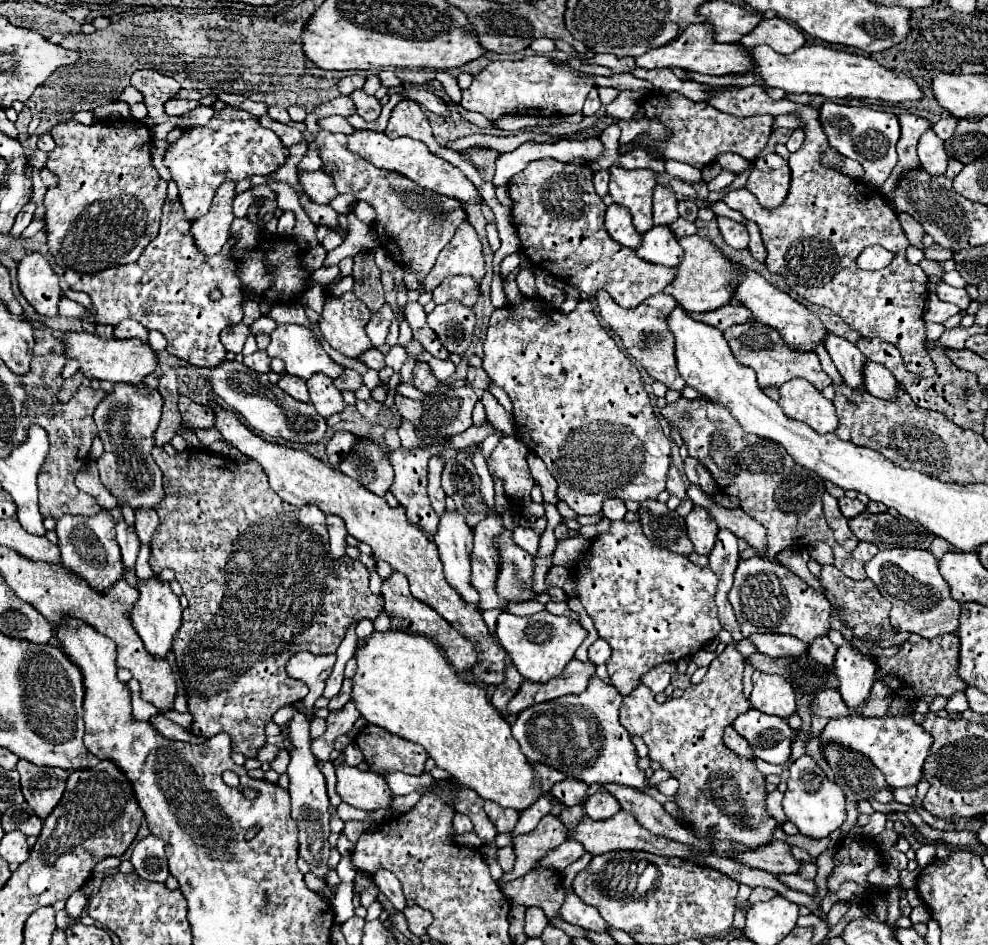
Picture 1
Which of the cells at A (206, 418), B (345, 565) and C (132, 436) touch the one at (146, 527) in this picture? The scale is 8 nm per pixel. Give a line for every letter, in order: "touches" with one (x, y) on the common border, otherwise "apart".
A: apart
B: touches (158, 524)
C: touches (143, 507)

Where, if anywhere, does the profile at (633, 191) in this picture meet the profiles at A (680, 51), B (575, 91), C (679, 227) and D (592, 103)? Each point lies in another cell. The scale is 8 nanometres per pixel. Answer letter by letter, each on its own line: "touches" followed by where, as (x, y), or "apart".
A: apart
B: apart
C: apart
D: apart

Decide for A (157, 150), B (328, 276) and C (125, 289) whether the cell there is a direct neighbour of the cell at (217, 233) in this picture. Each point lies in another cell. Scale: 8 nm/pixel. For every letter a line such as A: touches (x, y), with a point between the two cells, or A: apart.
A: apart
B: apart
C: touches (198, 248)

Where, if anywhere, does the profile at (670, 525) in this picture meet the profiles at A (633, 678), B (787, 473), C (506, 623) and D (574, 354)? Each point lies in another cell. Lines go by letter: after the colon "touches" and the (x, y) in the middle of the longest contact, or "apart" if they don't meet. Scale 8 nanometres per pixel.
A: touches (657, 545)
B: apart
C: apart
D: touches (648, 499)

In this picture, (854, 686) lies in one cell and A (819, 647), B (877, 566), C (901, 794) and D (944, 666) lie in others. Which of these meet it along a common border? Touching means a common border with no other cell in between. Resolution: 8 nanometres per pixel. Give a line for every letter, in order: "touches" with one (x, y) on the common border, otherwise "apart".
A: touches (833, 657)
B: apart
C: apart
D: touches (875, 669)

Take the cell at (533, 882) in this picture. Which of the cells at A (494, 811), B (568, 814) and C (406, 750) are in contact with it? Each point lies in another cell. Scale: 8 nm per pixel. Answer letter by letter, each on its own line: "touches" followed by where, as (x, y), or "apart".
A: apart
B: apart
C: apart

